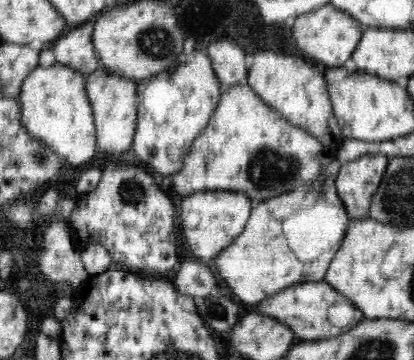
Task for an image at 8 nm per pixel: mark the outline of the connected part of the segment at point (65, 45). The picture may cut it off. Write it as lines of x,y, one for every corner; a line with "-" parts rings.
89,20
58,38
52,48
57,64
67,65
85,76
101,68
93,45
93,24
94,20

